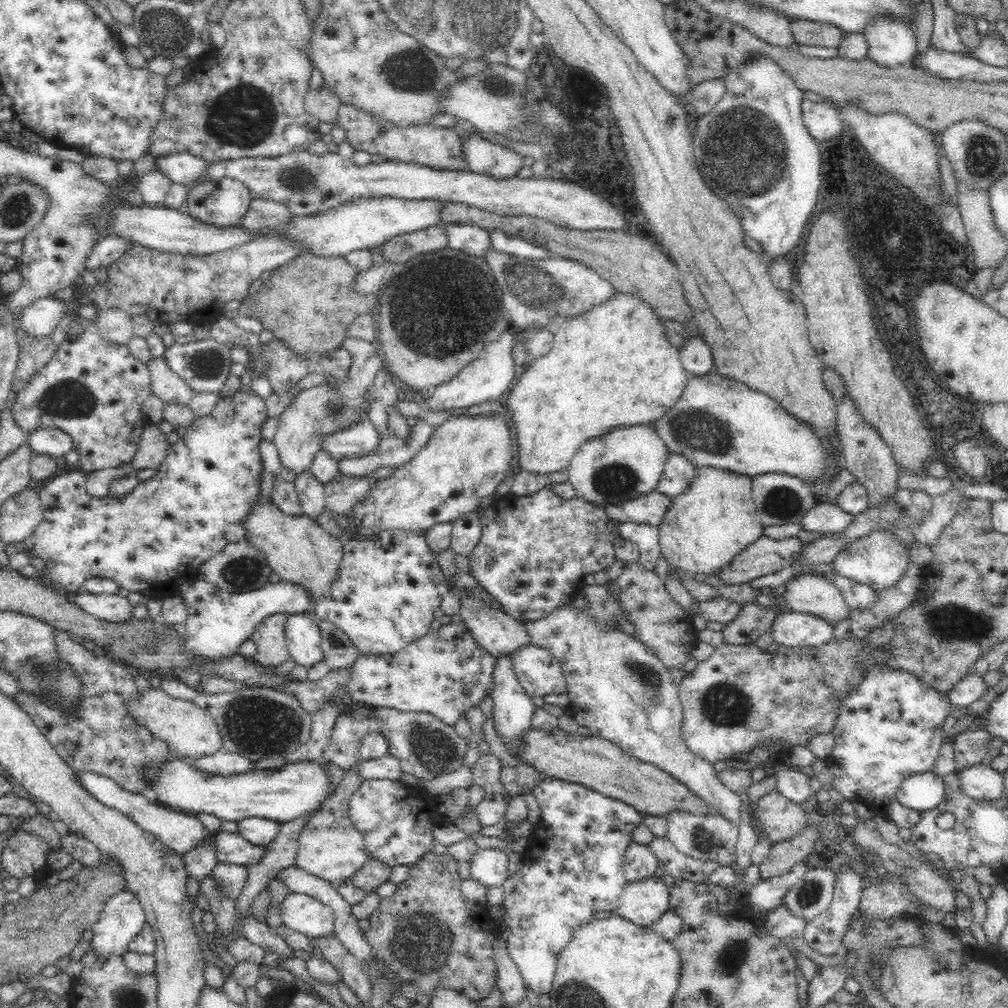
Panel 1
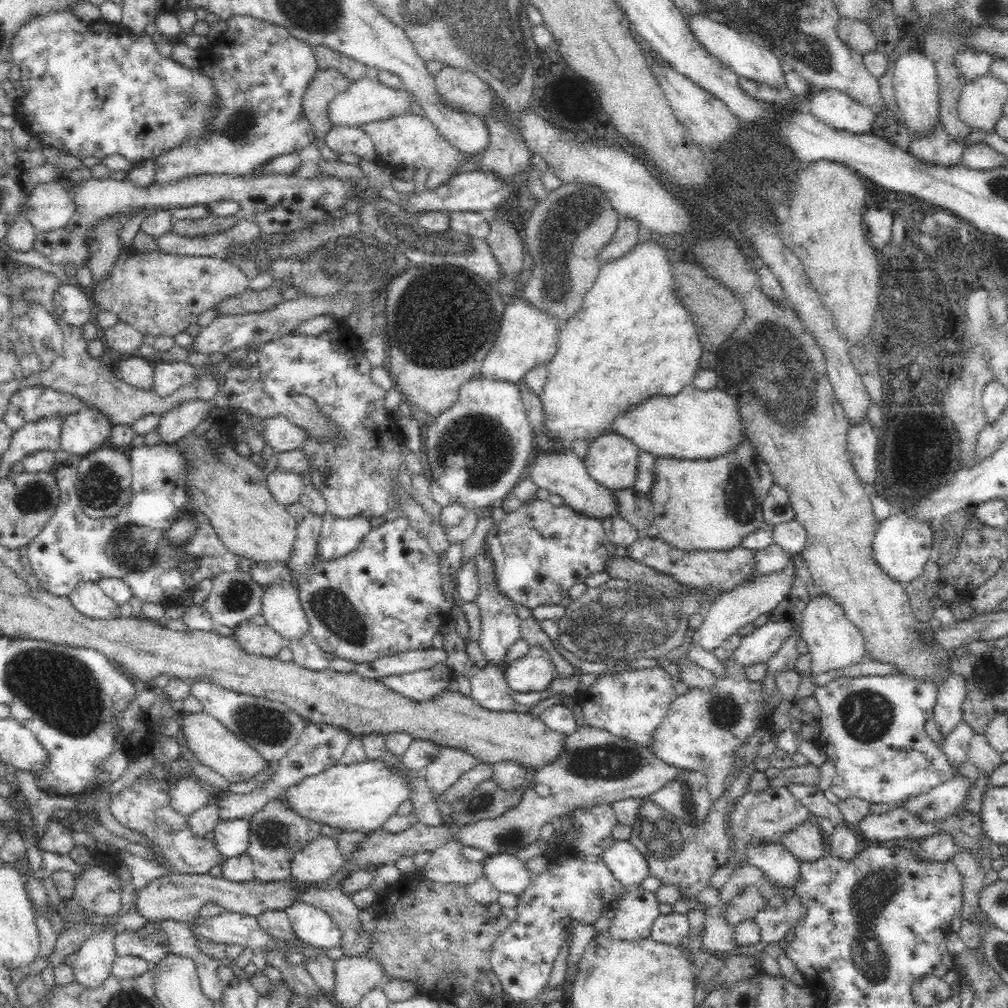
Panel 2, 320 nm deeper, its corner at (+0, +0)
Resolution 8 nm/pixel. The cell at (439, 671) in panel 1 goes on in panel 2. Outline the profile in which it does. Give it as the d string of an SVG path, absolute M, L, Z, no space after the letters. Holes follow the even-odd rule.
M434 665L429 669L416 672L404 672L404 674L390 674L382 676L379 680L394 692L412 700L430 700L432 696L438 696L440 692L448 690L450 680L455 675L448 665Z

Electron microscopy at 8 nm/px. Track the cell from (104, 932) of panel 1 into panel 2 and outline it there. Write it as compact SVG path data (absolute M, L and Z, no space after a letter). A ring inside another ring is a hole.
M102 929L84 941L77 950L76 962L73 965L74 981L80 983L86 989L95 989L111 976L114 960L117 958L113 947L114 938L117 934L112 929Z

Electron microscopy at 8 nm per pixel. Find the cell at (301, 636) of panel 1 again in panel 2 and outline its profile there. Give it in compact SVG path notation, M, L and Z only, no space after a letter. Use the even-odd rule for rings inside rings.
M285 577L262 585L260 604L267 626L285 640L301 638L309 633L309 623L298 599L296 586Z

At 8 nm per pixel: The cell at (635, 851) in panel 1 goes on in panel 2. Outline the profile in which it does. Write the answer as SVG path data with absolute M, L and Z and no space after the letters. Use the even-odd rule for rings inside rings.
M616 840L602 852L601 858L624 888L640 886L649 875L644 856L626 840Z

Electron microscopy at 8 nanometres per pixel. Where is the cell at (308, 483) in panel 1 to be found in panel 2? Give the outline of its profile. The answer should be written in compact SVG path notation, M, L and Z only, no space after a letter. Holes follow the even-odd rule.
M309 513L302 522L297 523L296 538L292 542L292 552L286 560L287 574L292 575L292 584L296 586L298 591L298 599L304 609L305 618L309 623L309 634L315 638L325 652L330 652L338 658L352 660L357 664L369 663L373 660L392 656L406 651L422 650L432 647L432 638L436 636L442 626L448 625L451 620L450 602L448 602L446 593L444 592L444 583L442 583L442 574L440 574L440 564L438 563L438 555L431 549L430 543L414 528L411 527L406 517L396 517L391 521L374 526L374 528L363 538L354 551L348 555L340 556L339 559L324 560L319 558L317 554L318 539L321 533L321 525L323 517Z

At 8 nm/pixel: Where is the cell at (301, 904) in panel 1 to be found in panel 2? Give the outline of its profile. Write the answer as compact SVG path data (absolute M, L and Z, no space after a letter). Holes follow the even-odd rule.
M295 902L285 911L299 940L324 951L334 946L340 948L340 927L325 910L304 902Z

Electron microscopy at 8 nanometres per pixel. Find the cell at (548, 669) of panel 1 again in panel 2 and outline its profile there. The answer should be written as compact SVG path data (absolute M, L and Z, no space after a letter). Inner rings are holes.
M538 650L523 652L519 658L514 657L514 661L505 670L506 682L512 692L547 690L556 676L548 653Z

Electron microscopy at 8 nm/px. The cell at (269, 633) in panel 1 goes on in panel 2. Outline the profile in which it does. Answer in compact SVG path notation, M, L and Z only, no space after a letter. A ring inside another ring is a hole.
M262 613L240 622L233 631L231 636L249 655L276 657L286 641L267 626Z

